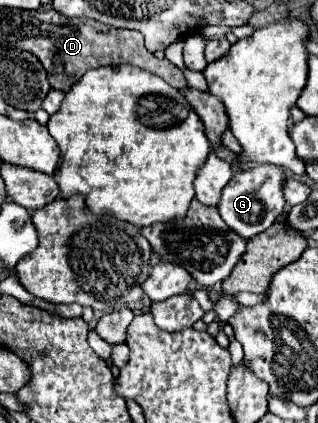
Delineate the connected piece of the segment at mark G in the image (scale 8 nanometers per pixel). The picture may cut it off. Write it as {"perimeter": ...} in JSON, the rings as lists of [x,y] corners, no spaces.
{"perimeter":[[[259,164],[247,170],[239,170],[229,184],[223,188],[221,198],[219,198],[219,214],[221,218],[237,232],[239,236],[253,238],[255,234],[265,232],[283,212],[285,208],[285,196],[283,196],[283,184],[289,178],[289,172],[285,166],[275,166],[275,164]]]}

